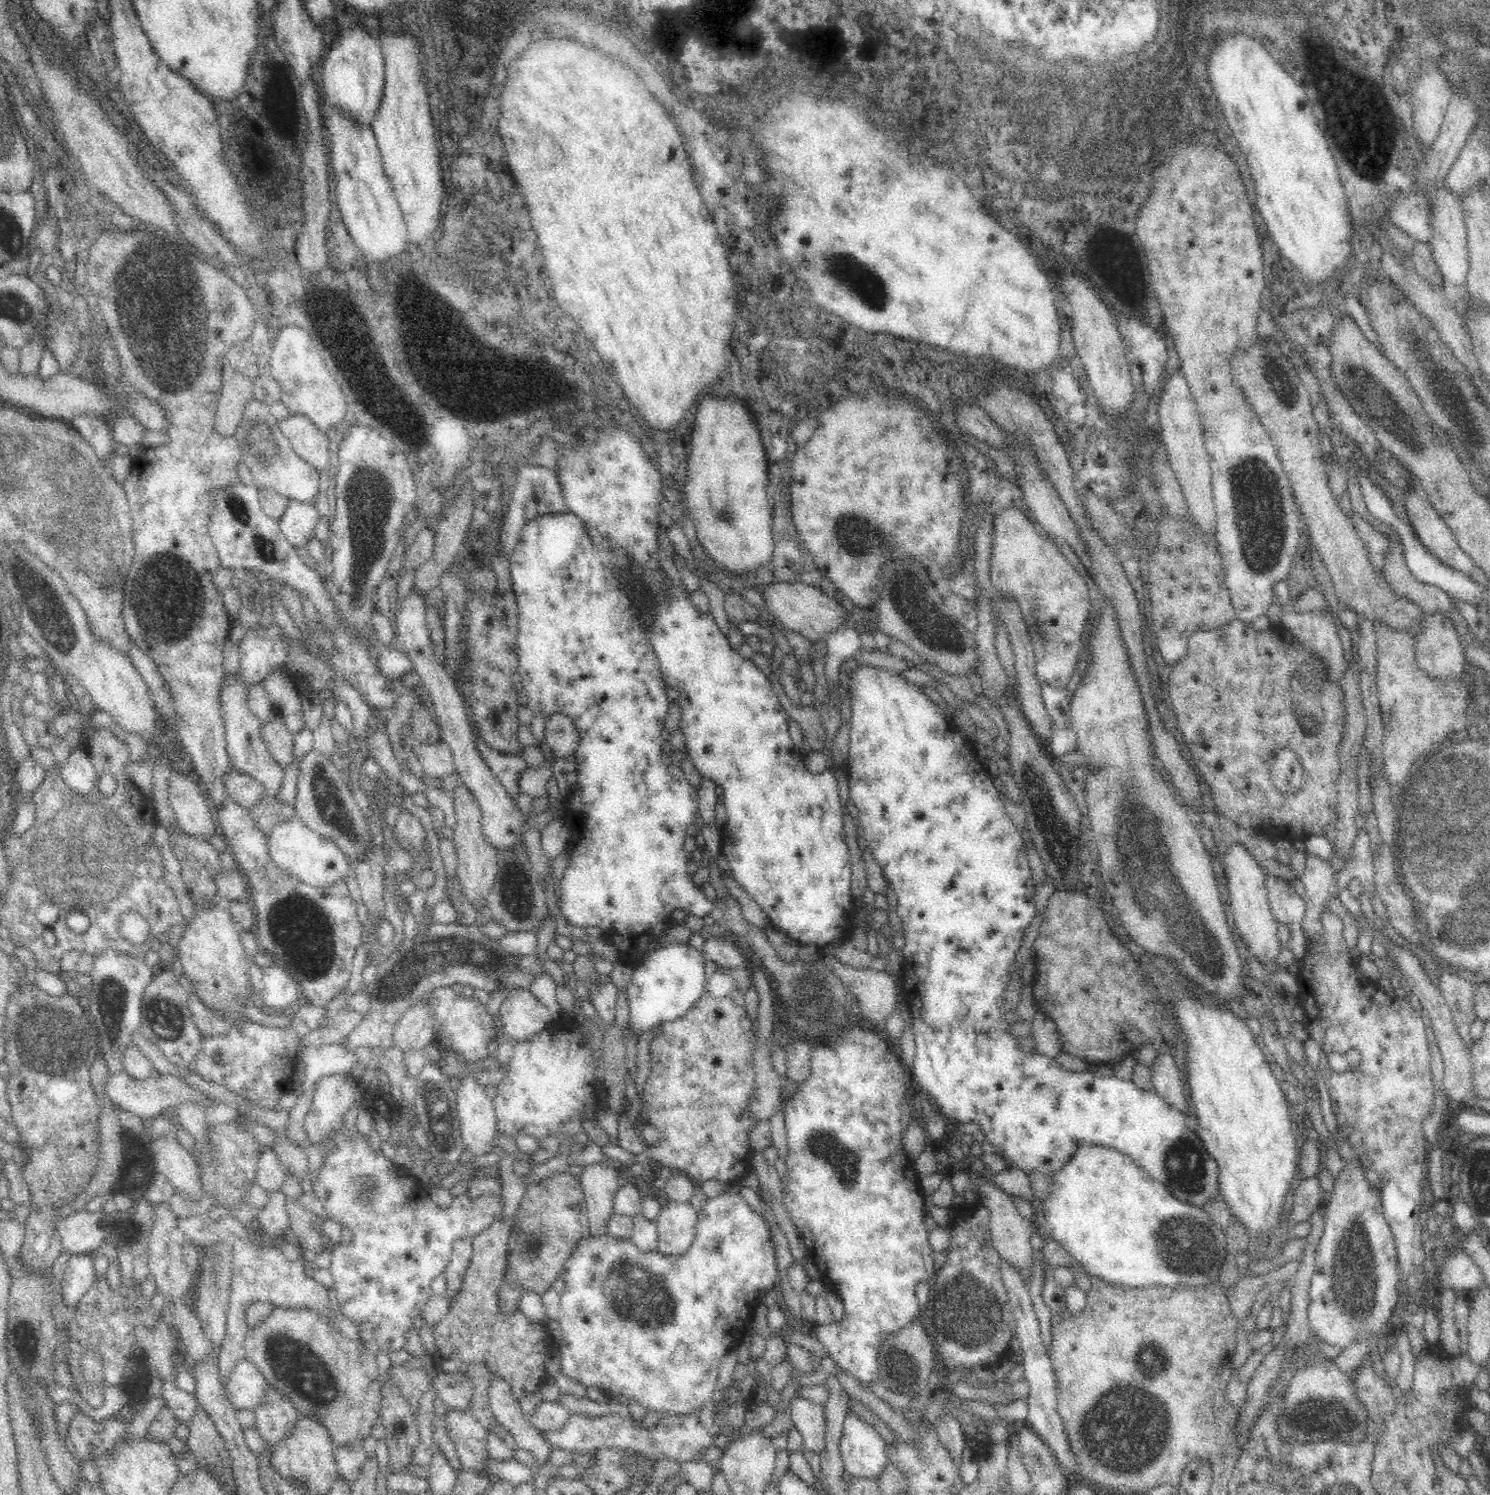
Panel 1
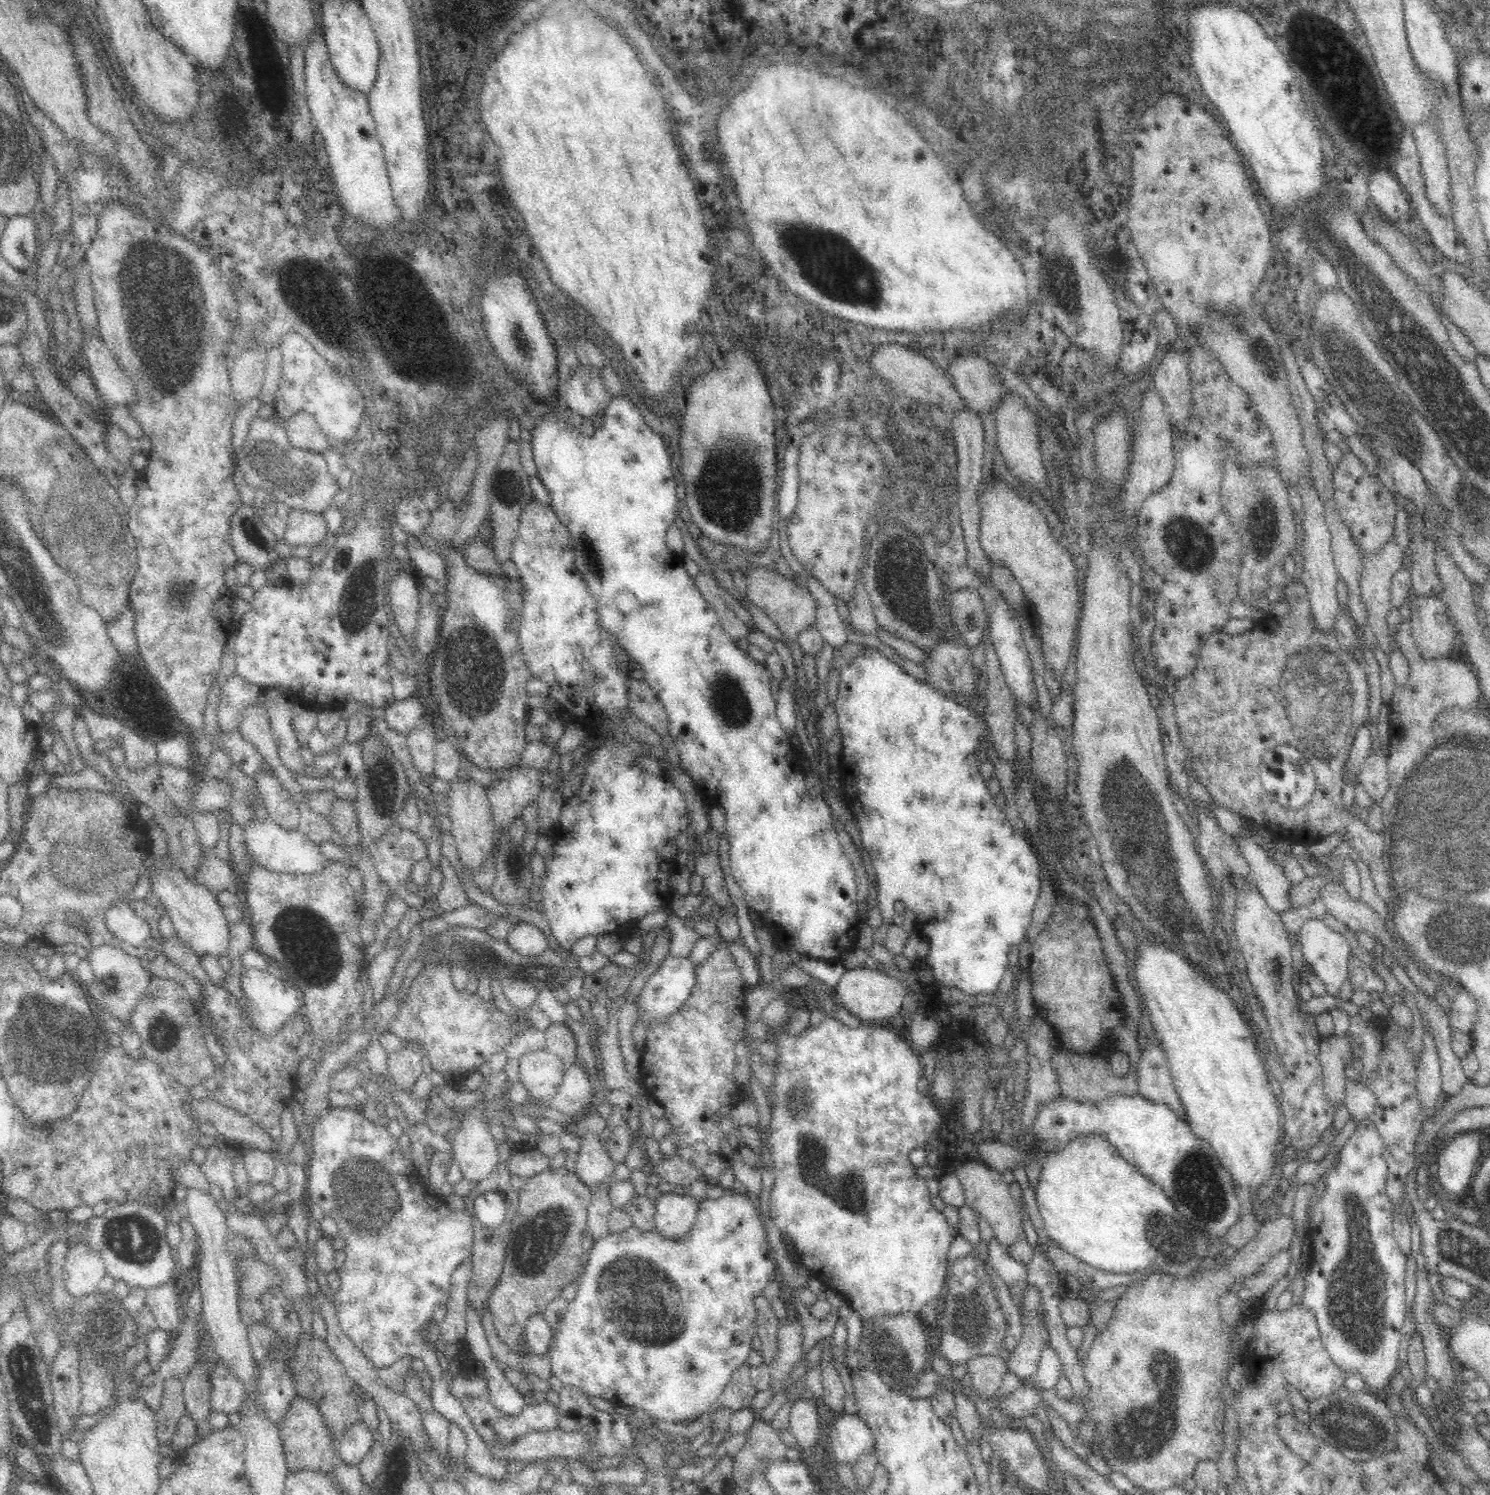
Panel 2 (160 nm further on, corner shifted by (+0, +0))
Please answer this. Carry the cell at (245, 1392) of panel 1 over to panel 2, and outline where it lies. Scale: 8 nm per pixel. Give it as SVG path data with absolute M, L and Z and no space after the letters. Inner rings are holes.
M215 1361L210 1368L210 1409L222 1414L238 1413L243 1404L245 1388L233 1378L226 1365Z

